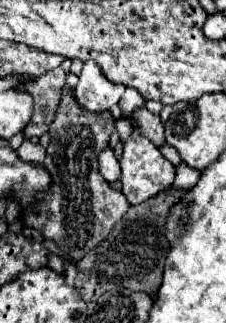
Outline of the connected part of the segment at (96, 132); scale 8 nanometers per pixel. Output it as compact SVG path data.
M67 86L63 88L57 116L49 126L51 144L47 146L47 158L43 162L53 178L51 190L39 198L37 212L25 212L21 220L25 226L39 230L45 238L59 246L65 266L77 266L85 254L89 254L111 234L113 226L129 210L125 194L121 194L121 190L113 190L111 184L99 174L99 154L111 144L113 132L117 130L111 112L85 112L73 102Z

